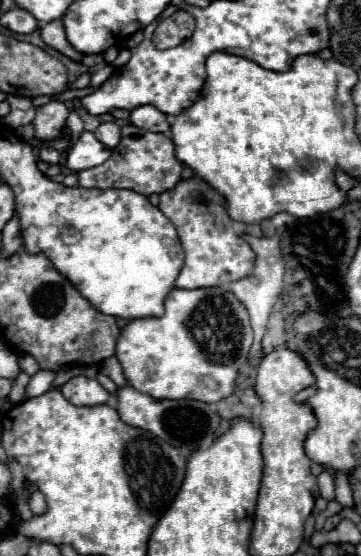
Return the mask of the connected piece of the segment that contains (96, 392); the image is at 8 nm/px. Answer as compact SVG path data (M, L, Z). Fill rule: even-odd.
M82 375L72 377L60 387L60 391L72 405L102 405L110 399L108 391L96 379L88 379Z

